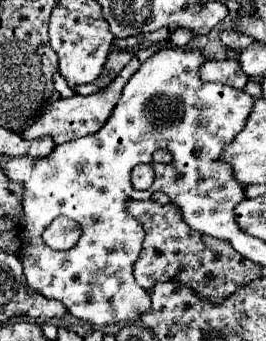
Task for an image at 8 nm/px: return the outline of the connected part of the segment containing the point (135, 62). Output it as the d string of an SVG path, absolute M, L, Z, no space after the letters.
M160 41L160 43L154 43L154 45L146 47L146 49L138 49L136 55L130 59L130 63L122 69L122 73L120 73L108 87L104 87L102 91L98 91L98 93L94 93L94 95L90 95L90 97L72 95L72 97L68 97L68 99L58 99L58 101L54 101L54 103L48 107L48 111L38 117L36 123L32 123L30 127L26 127L26 129L20 133L22 139L38 139L38 137L42 137L42 135L50 135L50 137L54 139L54 143L66 143L66 141L70 141L70 139L80 139L80 137L98 133L98 131L102 129L102 125L108 121L108 117L112 115L112 111L114 111L114 107L116 107L116 103L118 103L120 95L122 95L122 89L124 89L124 85L130 81L130 77L140 69L140 65L142 65L148 57L152 57L156 51L164 49L166 45L168 45L168 41Z

